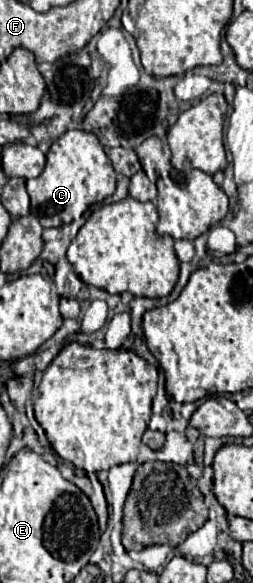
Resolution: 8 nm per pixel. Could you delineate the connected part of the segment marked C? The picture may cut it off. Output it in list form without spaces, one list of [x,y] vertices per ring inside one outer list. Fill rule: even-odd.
[[[67,131],[65,135],[55,139],[51,149],[47,151],[47,163],[45,163],[43,173],[39,177],[27,181],[27,193],[31,197],[31,213],[39,219],[43,229],[69,225],[73,219],[79,219],[93,203],[101,203],[103,199],[113,195],[115,183],[117,183],[117,175],[111,167],[109,157],[103,151],[103,145],[97,139],[97,135],[85,133],[85,131]]]

